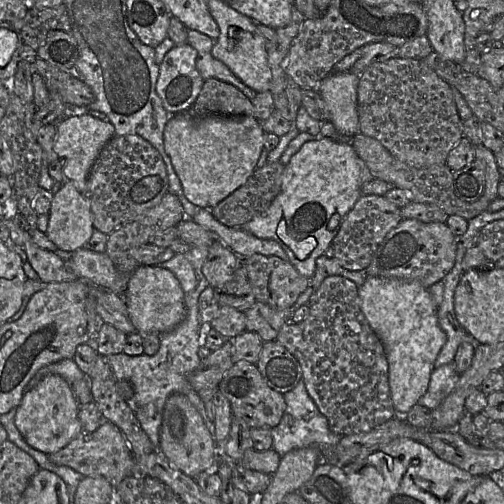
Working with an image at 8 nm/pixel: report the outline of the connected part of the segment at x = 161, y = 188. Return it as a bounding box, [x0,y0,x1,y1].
[82,134,168,235]

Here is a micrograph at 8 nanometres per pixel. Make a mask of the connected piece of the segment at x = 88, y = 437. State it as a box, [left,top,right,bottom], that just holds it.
[48,421,136,488]

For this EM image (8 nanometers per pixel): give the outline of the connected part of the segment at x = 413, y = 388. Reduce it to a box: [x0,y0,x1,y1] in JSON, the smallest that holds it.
[358,277,446,420]

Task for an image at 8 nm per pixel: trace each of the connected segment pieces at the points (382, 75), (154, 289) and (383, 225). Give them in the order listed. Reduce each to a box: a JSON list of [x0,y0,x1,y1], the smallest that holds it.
[[357,57,463,166],[123,265,186,333],[332,195,402,271]]

